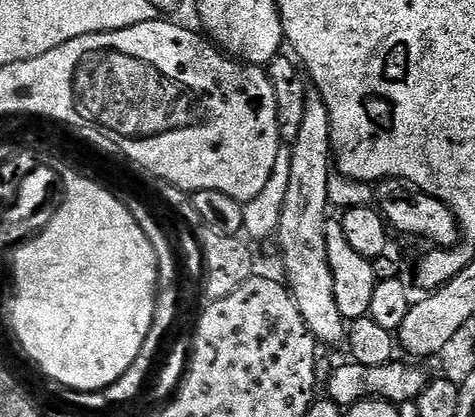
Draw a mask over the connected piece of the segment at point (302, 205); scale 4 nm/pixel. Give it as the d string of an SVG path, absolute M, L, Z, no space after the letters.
M306 92L303 120L299 123L299 136L288 148L291 151L291 179L287 179L287 195L283 195L283 211L279 215L279 223L275 226L275 238L277 237L278 243L281 244L281 261L285 264L284 280L299 307L299 315L303 315L307 327L318 342L322 346L337 345L340 341L342 344L347 337L347 322L343 315L339 315L339 306L335 304L335 279L331 279L331 267L327 263L327 235L325 234L325 223L330 216L329 169L331 173L335 165L331 143L331 115L320 93Z

